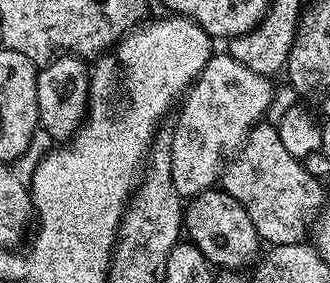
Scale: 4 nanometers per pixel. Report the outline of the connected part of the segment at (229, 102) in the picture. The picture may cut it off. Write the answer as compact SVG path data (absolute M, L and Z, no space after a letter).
M220 50L213 54L212 57L206 62L204 69L200 71L200 75L196 77L196 83L192 85L190 89L190 96L196 99L196 116L184 116L177 122L176 128L171 129L172 133L172 181L174 186L178 190L178 194L181 198L191 198L200 192L205 192L208 188L213 187L221 179L222 173L226 167L226 159L224 155L227 154L231 148L240 148L251 137L252 129L257 124L261 123L265 119L264 111L272 104L272 83L273 81L267 76L262 74L254 74L254 70L250 70L250 66L242 66L242 62L238 62L234 57L229 56L227 51Z

